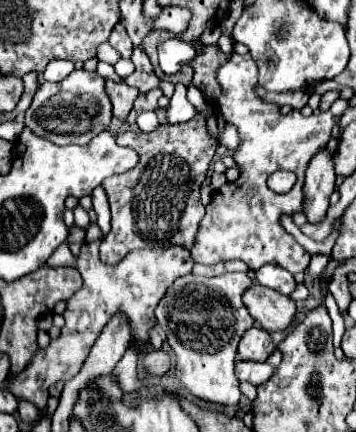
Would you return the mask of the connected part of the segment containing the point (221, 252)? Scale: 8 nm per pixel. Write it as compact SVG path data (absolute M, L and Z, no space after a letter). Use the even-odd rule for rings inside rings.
M232 52L232 58L218 68L218 82L224 88L224 96L218 102L226 122L234 124L240 134L240 146L234 154L234 162L240 168L236 182L226 182L214 192L212 202L206 206L206 216L200 222L198 244L194 244L192 258L202 264L218 264L226 260L242 260L250 270L258 270L264 264L276 264L286 268L290 274L304 272L310 264L310 254L284 230L280 218L302 212L302 184L308 160L314 152L328 144L334 126L330 112L318 112L302 116L300 110L282 114L280 106L262 102L254 94L258 82L258 68L250 54L240 56ZM274 170L292 170L298 180L286 194L276 194L266 186L268 176Z

